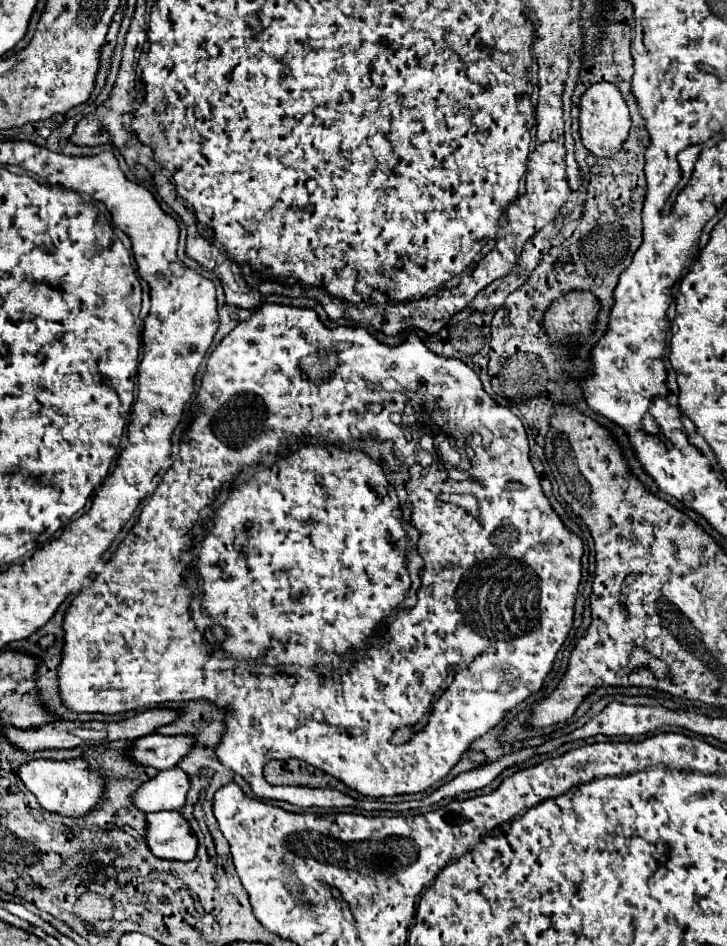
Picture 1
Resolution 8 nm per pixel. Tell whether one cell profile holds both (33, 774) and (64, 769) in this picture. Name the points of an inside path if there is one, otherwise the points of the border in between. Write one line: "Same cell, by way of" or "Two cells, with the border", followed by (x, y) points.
Same cell, by way of (48, 770)

